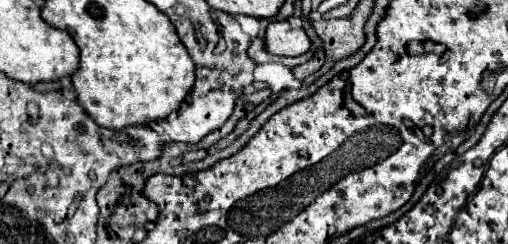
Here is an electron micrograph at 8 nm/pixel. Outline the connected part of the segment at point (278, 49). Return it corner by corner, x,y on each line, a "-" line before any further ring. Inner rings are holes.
272,21
266,27
264,47
272,55
296,57
308,51
310,41
302,29
292,29
286,21

